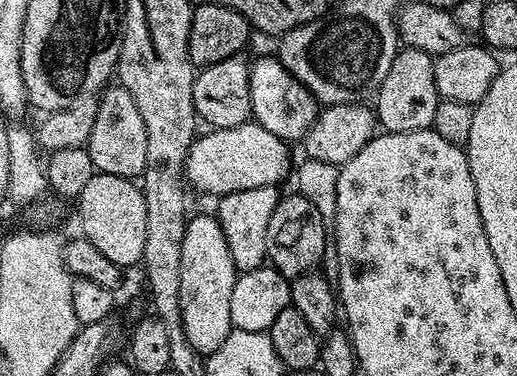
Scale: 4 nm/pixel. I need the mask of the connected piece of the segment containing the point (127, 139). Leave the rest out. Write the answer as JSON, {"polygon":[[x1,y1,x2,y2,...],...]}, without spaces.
{"polygon":[[109,85,96,100,95,125,91,125,91,137,87,150,94,168,102,175,114,175,136,180,144,176,147,165,147,125,135,106,135,97,120,85]]}

